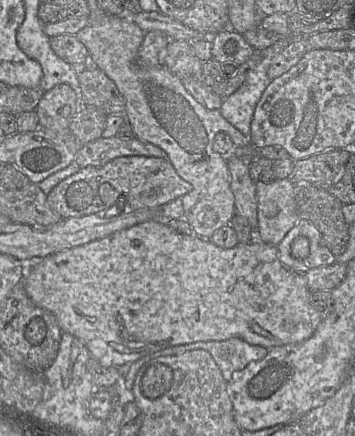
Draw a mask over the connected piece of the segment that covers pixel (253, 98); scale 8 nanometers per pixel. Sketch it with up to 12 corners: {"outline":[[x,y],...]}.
{"outline":[[281,36],[258,53],[221,115],[249,138],[255,107],[271,82],[268,68],[290,43]]}

